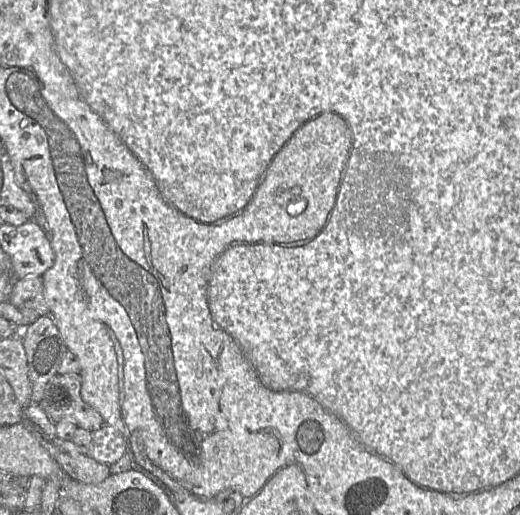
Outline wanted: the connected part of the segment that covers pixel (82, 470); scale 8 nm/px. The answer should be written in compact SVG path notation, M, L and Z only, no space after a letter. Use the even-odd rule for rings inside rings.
M27 420L22 422L44 447L61 469L71 478L85 484L99 484L110 473L109 466L81 453L72 441L49 436Z

